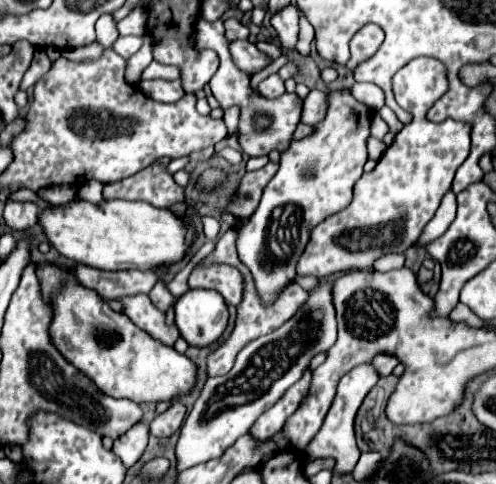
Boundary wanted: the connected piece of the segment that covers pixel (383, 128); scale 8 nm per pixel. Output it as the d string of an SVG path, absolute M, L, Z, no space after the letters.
M375 113L375 115L373 115L373 125L371 125L371 137L375 137L375 139L381 141L388 131L389 127L385 121L383 121L381 115Z

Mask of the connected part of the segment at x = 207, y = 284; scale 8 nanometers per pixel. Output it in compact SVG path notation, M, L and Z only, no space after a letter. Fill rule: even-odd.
M213 265L203 269L193 269L189 275L191 289L215 289L219 291L225 301L237 307L243 299L243 275L239 269L229 265Z

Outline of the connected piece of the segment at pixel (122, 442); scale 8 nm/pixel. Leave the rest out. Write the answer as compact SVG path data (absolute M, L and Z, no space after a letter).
M145 423L133 425L125 435L117 437L113 443L113 453L123 461L125 467L131 467L145 451L149 437L149 427Z

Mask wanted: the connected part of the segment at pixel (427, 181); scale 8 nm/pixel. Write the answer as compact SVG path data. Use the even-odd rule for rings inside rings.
M413 109L413 121L395 135L395 141L387 147L377 167L371 173L363 173L361 179L355 183L353 201L343 211L327 217L311 231L311 239L297 263L297 273L329 277L337 271L371 269L373 261L383 253L405 253L419 239L425 225L435 215L443 195L451 189L457 167L467 159L467 155L469 155L469 127L465 123L451 119L445 119L443 123L431 123L427 119L425 109ZM387 225L389 233L387 237L383 237Z

